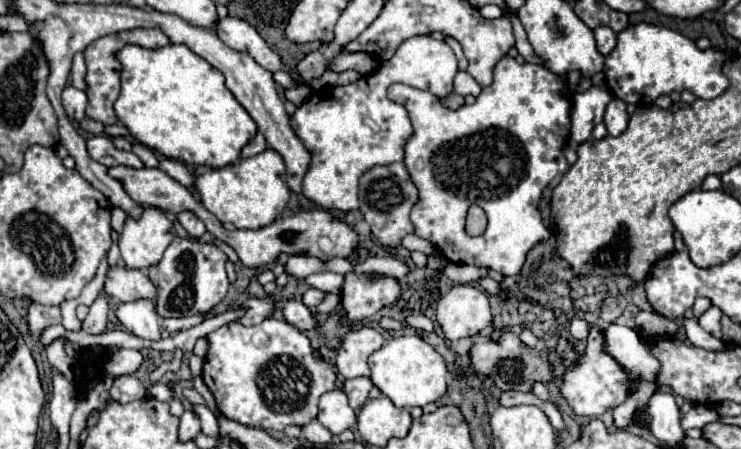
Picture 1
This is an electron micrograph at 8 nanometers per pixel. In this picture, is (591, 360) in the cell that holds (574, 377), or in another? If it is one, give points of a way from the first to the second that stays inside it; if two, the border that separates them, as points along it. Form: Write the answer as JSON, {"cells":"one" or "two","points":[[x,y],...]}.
{"cells":"one","points":[[584,370]]}

